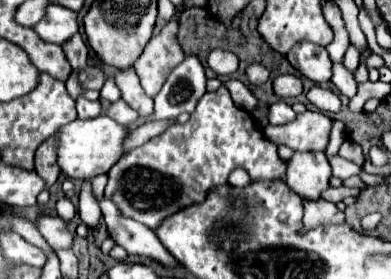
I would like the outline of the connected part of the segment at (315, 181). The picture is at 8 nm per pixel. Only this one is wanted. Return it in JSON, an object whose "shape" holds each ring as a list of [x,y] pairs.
{"shape":[[[294,152],[288,160],[286,184],[302,198],[316,200],[332,176],[324,152]]]}

